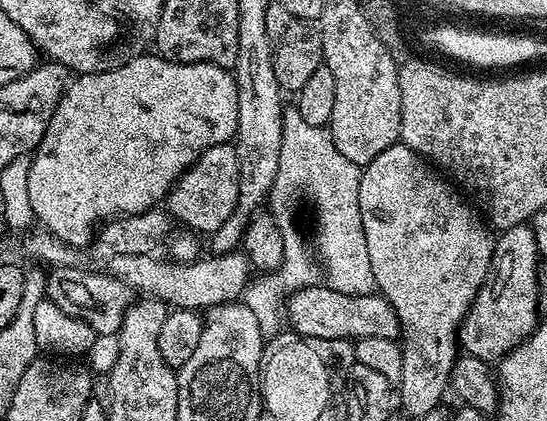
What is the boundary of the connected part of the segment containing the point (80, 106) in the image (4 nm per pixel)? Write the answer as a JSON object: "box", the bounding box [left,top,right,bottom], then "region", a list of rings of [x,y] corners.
{"box":[27,53,239,249],"region":[[[142,53],[135,56],[127,65],[119,65],[119,69],[111,69],[103,73],[91,73],[90,75],[77,75],[66,86],[61,95],[59,105],[47,125],[47,133],[37,150],[32,152],[29,164],[29,176],[27,177],[27,193],[29,204],[33,209],[33,216],[49,234],[54,235],[59,241],[63,241],[74,249],[82,249],[89,242],[94,242],[95,232],[99,224],[107,219],[115,219],[118,215],[134,215],[144,211],[154,210],[157,203],[166,198],[169,190],[173,188],[178,177],[184,173],[193,162],[197,160],[208,147],[214,147],[220,143],[230,142],[237,134],[237,118],[239,117],[239,101],[237,100],[237,86],[232,74],[224,67],[216,67],[210,63],[173,63],[169,59],[162,59],[156,53]]]}

